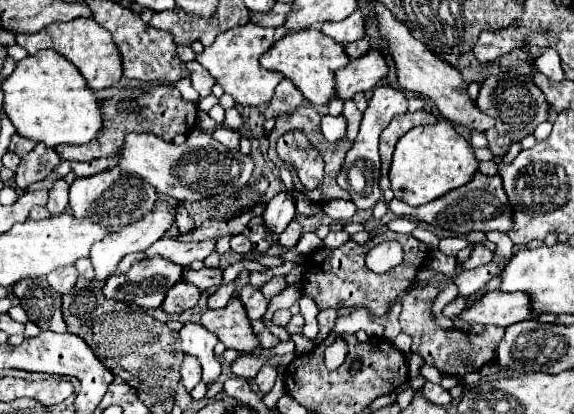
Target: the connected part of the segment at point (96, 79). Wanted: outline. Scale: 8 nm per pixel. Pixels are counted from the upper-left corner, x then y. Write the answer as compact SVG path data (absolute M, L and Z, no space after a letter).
M76 18L70 22L54 22L36 34L18 34L16 42L20 46L24 46L28 50L28 54L34 54L42 48L52 48L52 50L60 52L82 72L82 76L88 80L88 86L94 92L98 92L102 88L110 88L122 78L120 50L116 48L112 36L100 24L96 24L94 18Z

